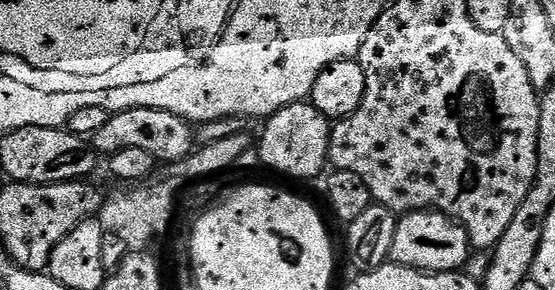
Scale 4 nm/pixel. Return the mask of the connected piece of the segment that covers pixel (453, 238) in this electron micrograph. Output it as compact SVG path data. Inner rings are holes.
M429 210L426 212L406 212L396 221L394 246L390 246L391 263L407 268L416 268L419 272L458 272L467 265L468 257L473 255L472 243L468 241L468 232L457 220L451 220L446 214Z

